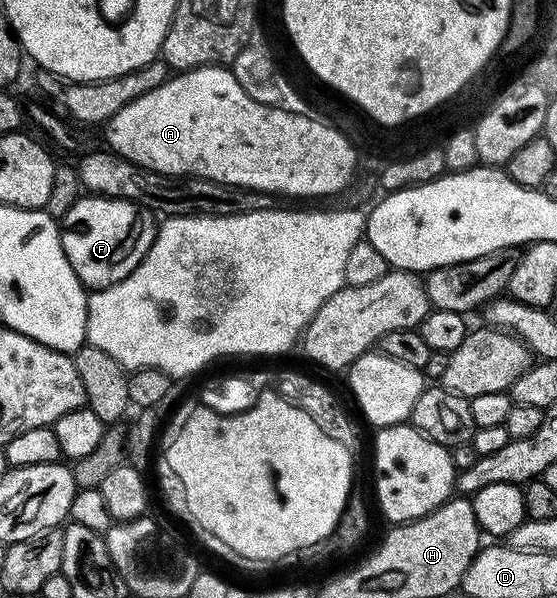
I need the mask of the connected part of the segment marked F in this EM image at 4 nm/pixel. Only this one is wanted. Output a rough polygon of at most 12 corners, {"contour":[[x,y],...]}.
{"contour":[[90,193],[61,218],[84,288],[112,287],[153,245],[140,204]]}

